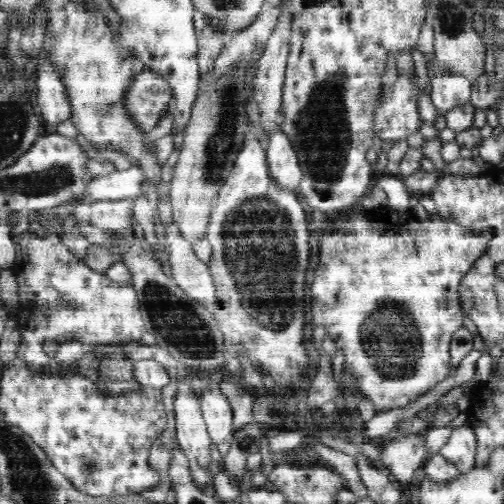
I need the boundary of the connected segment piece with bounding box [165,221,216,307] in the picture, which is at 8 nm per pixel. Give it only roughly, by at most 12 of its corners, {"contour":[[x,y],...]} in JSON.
{"contour":[[175,221],[166,230],[165,263],[190,298],[213,306],[216,286]]}

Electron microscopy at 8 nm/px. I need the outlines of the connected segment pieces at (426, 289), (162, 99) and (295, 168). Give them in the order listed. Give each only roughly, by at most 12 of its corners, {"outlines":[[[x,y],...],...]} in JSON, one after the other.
{"outlines":[[[330,220],[309,328],[381,413],[453,373],[484,235]],[[145,68],[124,104],[149,132],[174,98],[172,85]],[[281,127],[266,152],[274,180],[298,187],[303,172]]]}

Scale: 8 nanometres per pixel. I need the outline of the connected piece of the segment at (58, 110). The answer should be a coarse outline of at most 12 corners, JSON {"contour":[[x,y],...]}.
{"contour":[[48,63],[33,87],[47,128],[71,118],[65,84]]}

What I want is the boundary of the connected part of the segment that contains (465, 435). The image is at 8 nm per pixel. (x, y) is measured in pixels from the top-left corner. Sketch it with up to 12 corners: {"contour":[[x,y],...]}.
{"contour":[[452,430],[439,454],[464,474],[476,466],[476,433]]}

